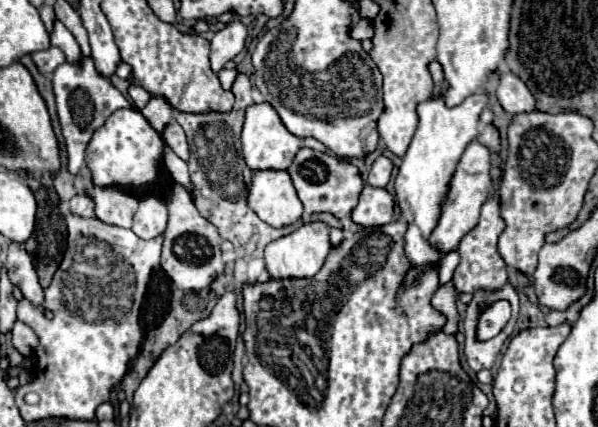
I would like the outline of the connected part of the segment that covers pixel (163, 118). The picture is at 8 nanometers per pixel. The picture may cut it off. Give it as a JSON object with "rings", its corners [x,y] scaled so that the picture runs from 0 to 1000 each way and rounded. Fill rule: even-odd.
{"rings":[[[253,222],[249,241],[236,255],[236,265],[253,288],[253,297],[269,311],[269,302],[283,288],[283,279],[293,265],[293,255],[279,251],[279,241],[273,241],[273,232],[266,232],[266,222]]]}

